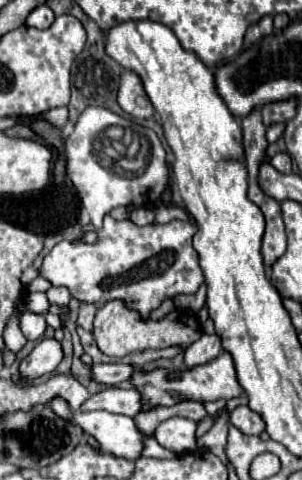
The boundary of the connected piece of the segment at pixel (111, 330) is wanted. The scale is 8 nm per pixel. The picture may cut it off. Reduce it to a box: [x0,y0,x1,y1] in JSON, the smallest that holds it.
[95,300,201,358]

